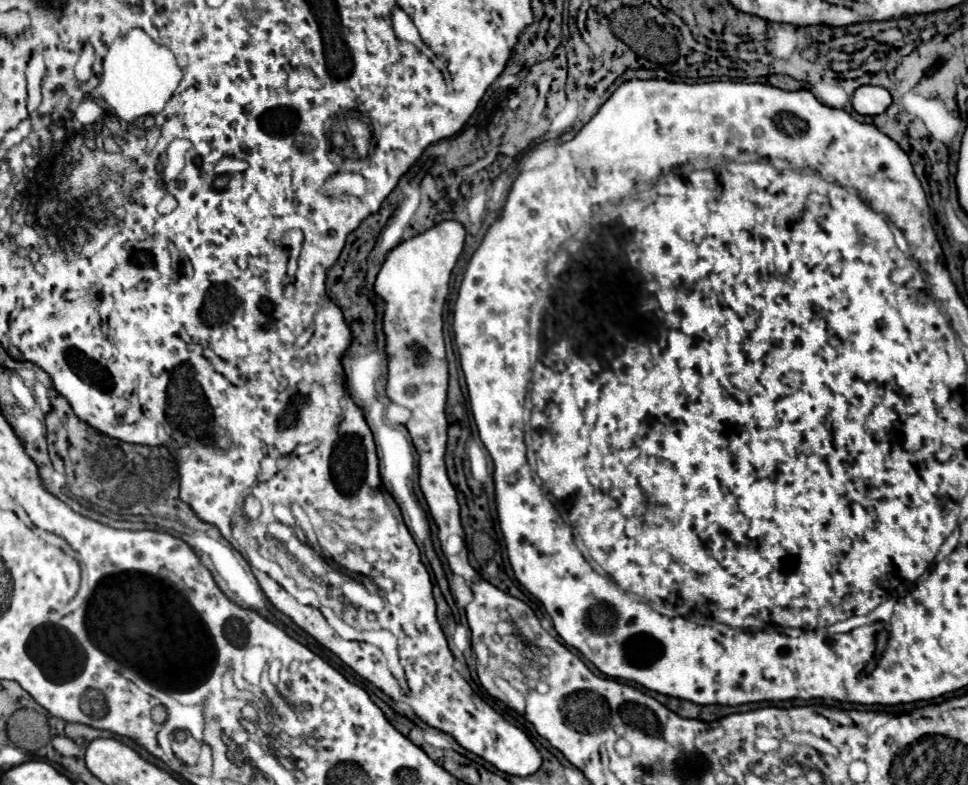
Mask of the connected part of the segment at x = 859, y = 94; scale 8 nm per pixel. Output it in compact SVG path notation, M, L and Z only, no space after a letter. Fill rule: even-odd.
M864 85L856 89L852 97L852 107L860 115L880 115L884 113L892 103L890 93L884 87L874 87L874 85Z

